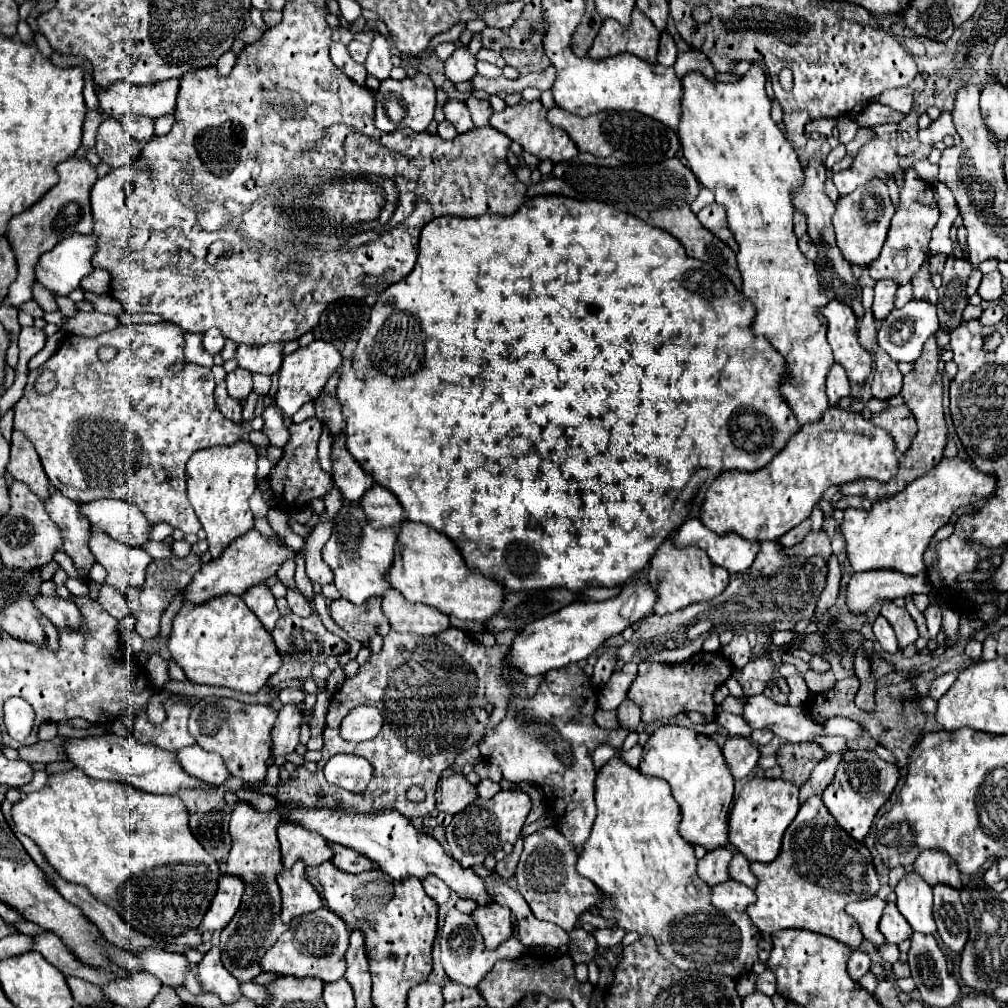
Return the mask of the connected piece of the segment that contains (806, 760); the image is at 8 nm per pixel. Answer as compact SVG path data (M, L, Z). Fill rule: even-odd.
M796 743L784 745L784 753L782 755L778 753L776 761L782 767L782 779L788 779L788 781L796 783L798 787L802 787L806 783L812 767L816 765L816 757L802 757L802 747ZM796 747L798 747L798 751L796 751Z

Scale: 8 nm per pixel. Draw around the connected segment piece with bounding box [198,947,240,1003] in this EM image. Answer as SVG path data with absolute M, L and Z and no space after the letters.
M212 947L204 955L204 959L202 959L200 967L198 967L198 973L200 973L200 985L202 985L202 989L220 995L220 999L224 1003L234 1003L240 997L240 983L222 965L220 949L218 947Z

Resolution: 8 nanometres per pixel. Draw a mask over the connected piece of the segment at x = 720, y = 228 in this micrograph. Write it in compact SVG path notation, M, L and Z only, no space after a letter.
M712 203L704 209L698 211L698 219L702 221L702 225L712 231L718 239L722 239L732 251L738 251L738 243L734 241L734 235L728 229L728 221L726 221L726 209L718 203Z

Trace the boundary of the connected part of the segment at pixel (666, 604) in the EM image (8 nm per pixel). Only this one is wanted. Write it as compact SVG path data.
M670 537L654 553L648 575L650 575L652 587L658 591L658 601L654 607L654 613L658 615L674 613L692 603L710 601L718 597L728 585L728 573L724 569L718 569L716 565L710 565L710 559L706 557L706 553L702 553L700 549L678 549L672 545Z

